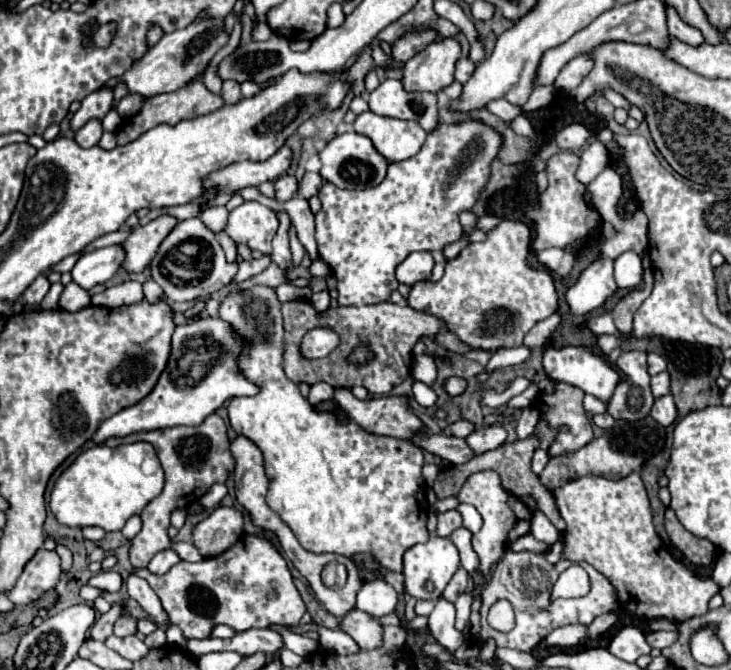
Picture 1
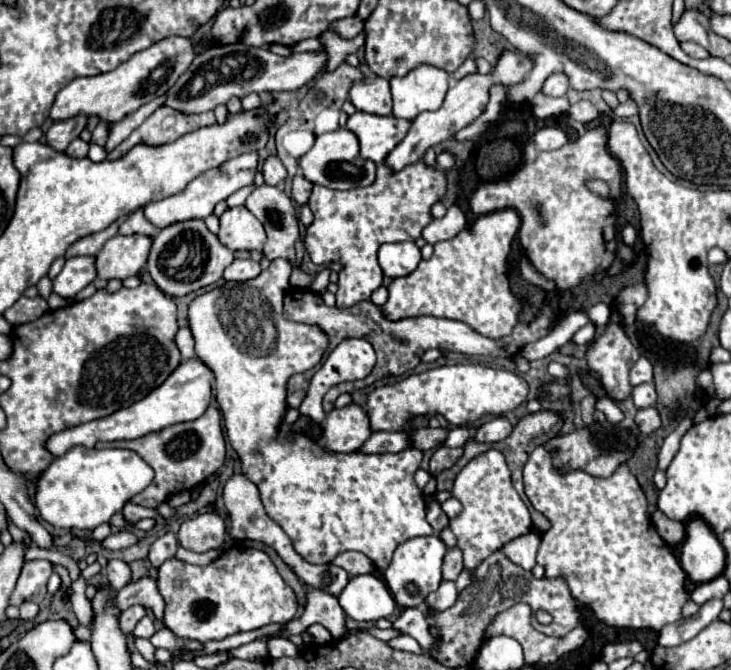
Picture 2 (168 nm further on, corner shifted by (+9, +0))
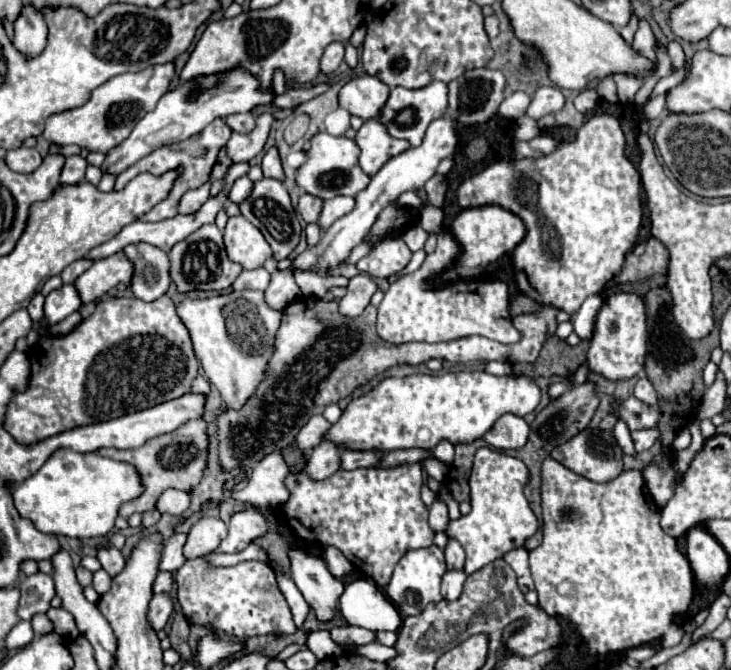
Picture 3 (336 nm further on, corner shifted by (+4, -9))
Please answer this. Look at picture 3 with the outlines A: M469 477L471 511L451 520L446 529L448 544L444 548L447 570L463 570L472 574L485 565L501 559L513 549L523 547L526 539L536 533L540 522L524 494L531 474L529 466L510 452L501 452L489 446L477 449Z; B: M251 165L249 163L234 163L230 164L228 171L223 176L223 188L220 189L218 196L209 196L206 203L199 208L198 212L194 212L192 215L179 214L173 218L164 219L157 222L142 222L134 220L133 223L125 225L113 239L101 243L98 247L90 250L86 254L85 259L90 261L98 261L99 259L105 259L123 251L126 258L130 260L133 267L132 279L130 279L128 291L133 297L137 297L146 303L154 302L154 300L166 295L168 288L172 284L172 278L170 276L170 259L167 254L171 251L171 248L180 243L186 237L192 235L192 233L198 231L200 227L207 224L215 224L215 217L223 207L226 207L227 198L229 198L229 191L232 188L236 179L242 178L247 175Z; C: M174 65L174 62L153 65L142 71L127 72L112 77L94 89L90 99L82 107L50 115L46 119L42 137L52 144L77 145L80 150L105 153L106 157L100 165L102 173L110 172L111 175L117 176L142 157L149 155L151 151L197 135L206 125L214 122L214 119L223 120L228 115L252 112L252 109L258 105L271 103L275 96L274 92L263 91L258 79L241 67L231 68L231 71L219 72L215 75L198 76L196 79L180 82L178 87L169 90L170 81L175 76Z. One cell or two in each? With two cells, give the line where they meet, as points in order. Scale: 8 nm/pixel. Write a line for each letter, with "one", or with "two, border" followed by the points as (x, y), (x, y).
A: two, border (448, 538), (454, 538), (463, 549), (465, 556), (463, 569)
B: two, border (123, 250), (128, 244), (147, 242), (153, 246), (158, 246), (166, 253)
C: two, border (168, 89), (157, 101), (156, 105), (131, 131), (117, 145), (105, 153)

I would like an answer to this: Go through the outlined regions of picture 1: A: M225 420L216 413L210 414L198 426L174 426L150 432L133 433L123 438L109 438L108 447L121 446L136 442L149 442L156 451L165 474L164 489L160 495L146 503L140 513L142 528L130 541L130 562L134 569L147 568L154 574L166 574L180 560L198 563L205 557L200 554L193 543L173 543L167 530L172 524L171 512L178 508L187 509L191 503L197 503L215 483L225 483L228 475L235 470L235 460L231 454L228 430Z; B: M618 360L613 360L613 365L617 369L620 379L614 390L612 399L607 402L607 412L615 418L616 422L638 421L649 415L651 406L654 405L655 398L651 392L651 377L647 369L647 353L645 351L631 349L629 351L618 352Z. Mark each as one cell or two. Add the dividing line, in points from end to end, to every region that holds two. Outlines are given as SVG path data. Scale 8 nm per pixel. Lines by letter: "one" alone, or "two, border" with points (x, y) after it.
A: two, border (181, 559), (168, 547), (159, 551), (148, 562), (147, 567)
B: one

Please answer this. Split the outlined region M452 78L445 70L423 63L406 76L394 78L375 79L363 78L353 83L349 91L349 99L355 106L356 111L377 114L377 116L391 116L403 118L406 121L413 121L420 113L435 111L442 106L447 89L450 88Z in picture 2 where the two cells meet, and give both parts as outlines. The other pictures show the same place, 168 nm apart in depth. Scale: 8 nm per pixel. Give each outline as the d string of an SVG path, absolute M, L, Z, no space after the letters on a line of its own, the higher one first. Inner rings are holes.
M423 63L406 76L390 78L393 117L413 121L420 113L442 106L452 78L445 70Z
M363 78L353 83L349 91L349 99L351 99L356 111L377 114L377 116L391 116L393 114L390 79L388 78Z

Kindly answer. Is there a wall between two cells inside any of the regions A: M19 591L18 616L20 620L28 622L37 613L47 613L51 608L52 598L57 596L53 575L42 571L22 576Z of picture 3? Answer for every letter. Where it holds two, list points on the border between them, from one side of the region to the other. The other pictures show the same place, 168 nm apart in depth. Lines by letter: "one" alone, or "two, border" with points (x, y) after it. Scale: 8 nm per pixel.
A: one

